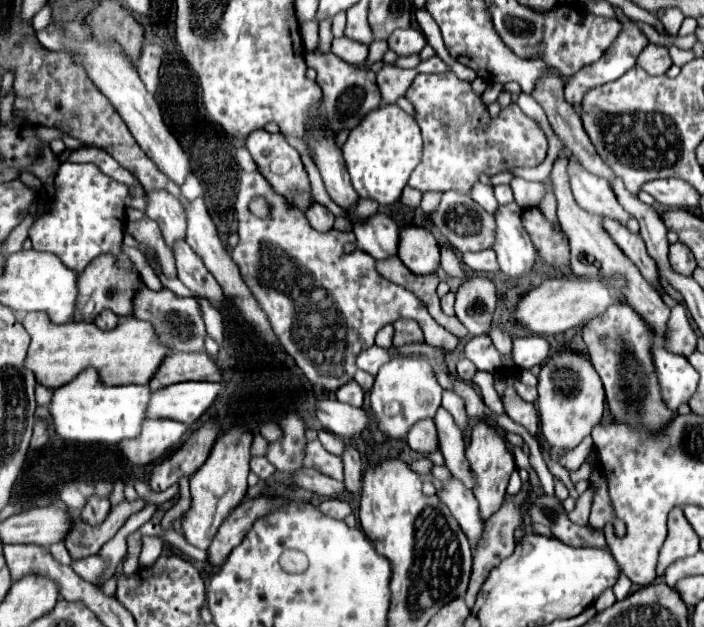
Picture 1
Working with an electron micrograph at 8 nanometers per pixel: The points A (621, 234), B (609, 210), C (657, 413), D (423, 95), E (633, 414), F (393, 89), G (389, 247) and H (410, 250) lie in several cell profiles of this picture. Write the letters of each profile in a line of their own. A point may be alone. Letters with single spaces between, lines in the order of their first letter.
A
B
C E
D
F
G
H

